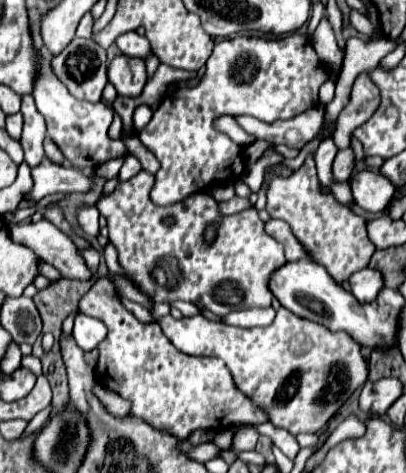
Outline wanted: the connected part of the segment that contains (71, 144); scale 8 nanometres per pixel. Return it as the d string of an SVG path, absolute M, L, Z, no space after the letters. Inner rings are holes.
M44 64L40 68L40 82L36 82L36 90L32 96L36 100L38 112L46 118L48 136L62 150L62 154L74 168L78 168L78 170L96 168L96 166L104 164L106 160L118 158L124 152L128 152L122 140L112 140L108 136L108 128L112 122L112 108L104 102L92 104L92 102L76 100L68 92L68 88L52 74L50 66Z

